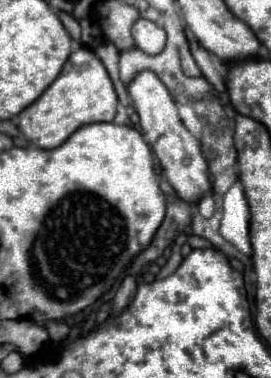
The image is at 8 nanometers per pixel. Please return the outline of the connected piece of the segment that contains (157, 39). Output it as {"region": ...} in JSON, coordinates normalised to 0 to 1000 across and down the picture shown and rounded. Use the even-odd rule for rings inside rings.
{"region":[[[509,50],[487,71],[502,124],[546,146],[576,146],[613,119],[613,82],[546,50]]]}

